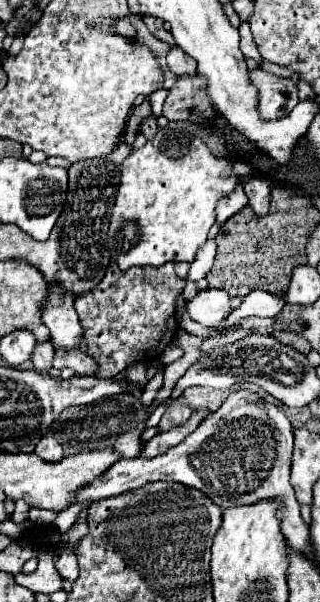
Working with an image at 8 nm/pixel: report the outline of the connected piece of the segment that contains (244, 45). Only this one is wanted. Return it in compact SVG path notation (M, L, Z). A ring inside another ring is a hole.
M248 23L240 25L240 49L242 49L244 57L254 59L258 65L260 65L260 63L264 63L264 59L262 59L262 57L260 57L260 53L258 53L258 47L256 47L256 45L254 45L254 41L252 41L252 33L250 33Z

